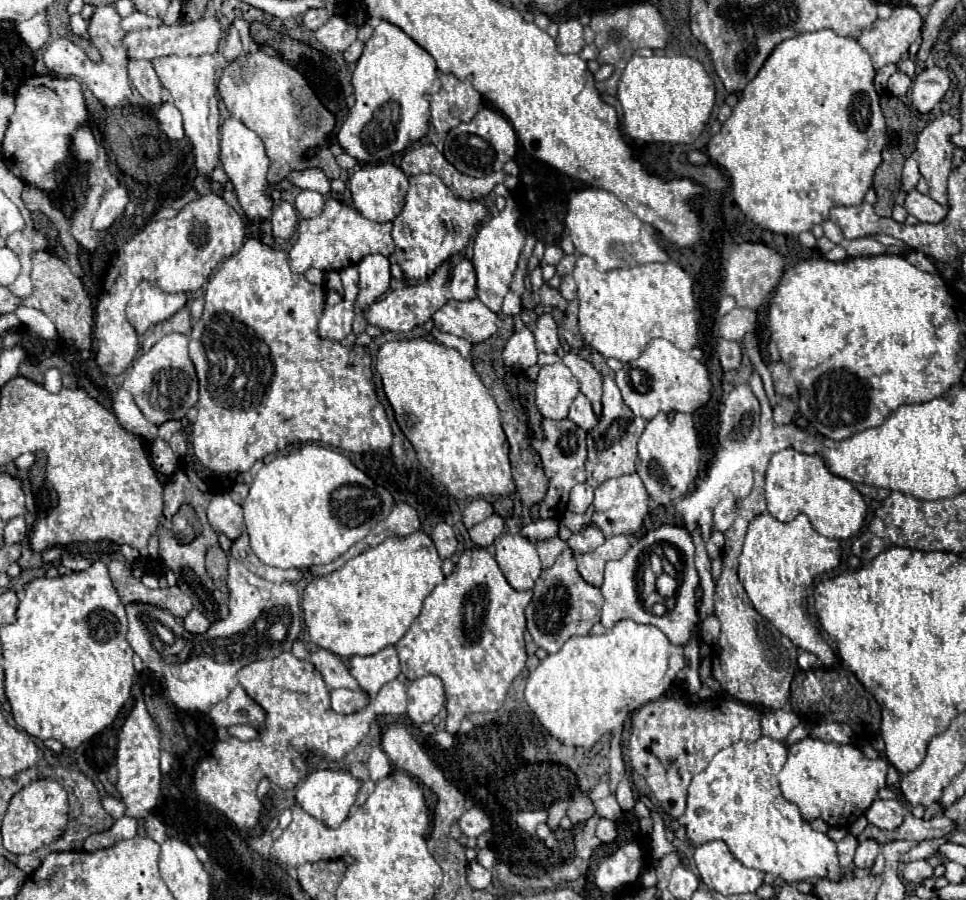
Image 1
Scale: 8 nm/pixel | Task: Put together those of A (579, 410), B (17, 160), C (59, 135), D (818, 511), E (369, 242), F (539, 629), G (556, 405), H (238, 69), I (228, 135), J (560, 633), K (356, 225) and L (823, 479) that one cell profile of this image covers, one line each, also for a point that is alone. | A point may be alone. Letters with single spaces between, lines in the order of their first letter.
A
B C
D L
E K
F J
G
H
I

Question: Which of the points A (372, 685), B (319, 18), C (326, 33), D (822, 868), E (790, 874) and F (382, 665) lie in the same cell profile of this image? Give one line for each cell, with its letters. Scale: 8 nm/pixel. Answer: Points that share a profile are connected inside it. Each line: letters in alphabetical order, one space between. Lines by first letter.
A F
B
C
D E

